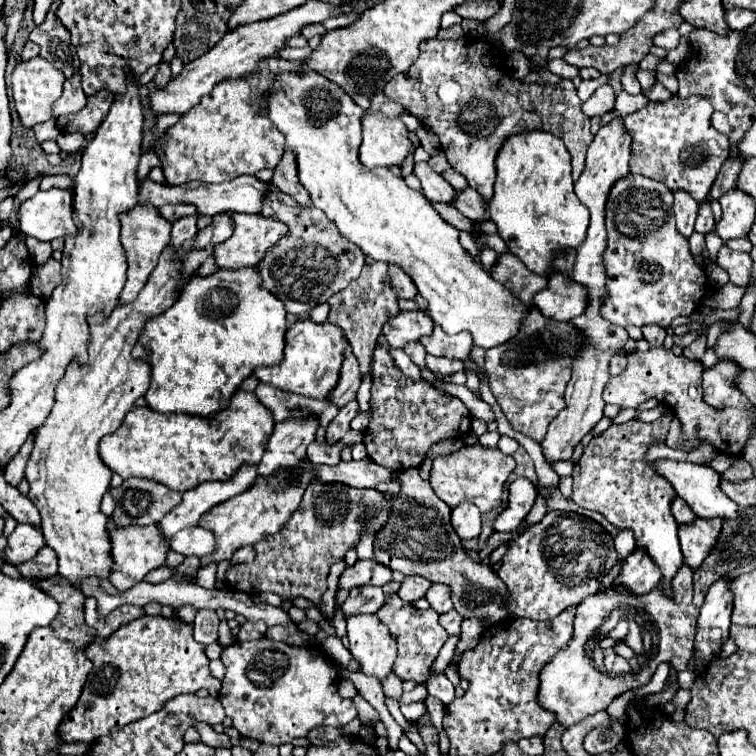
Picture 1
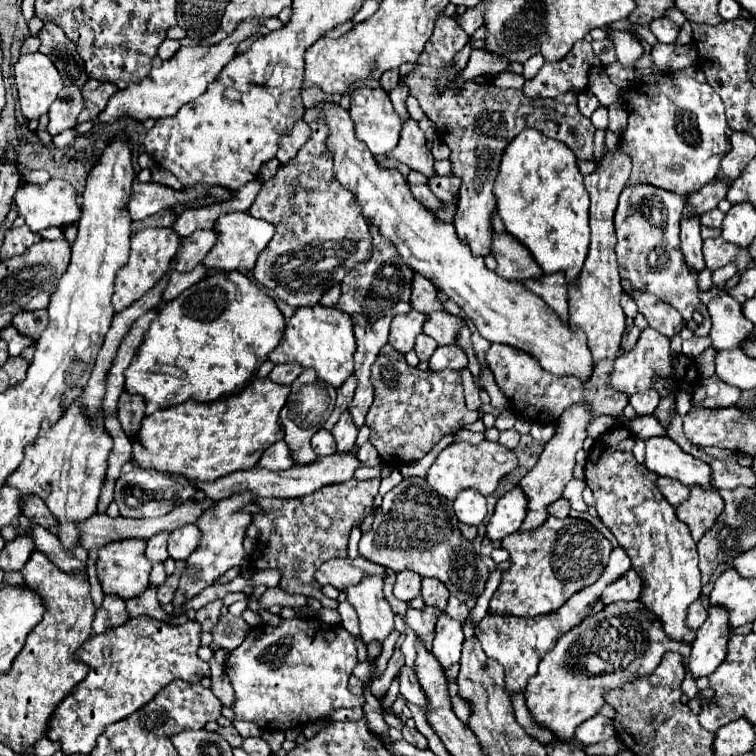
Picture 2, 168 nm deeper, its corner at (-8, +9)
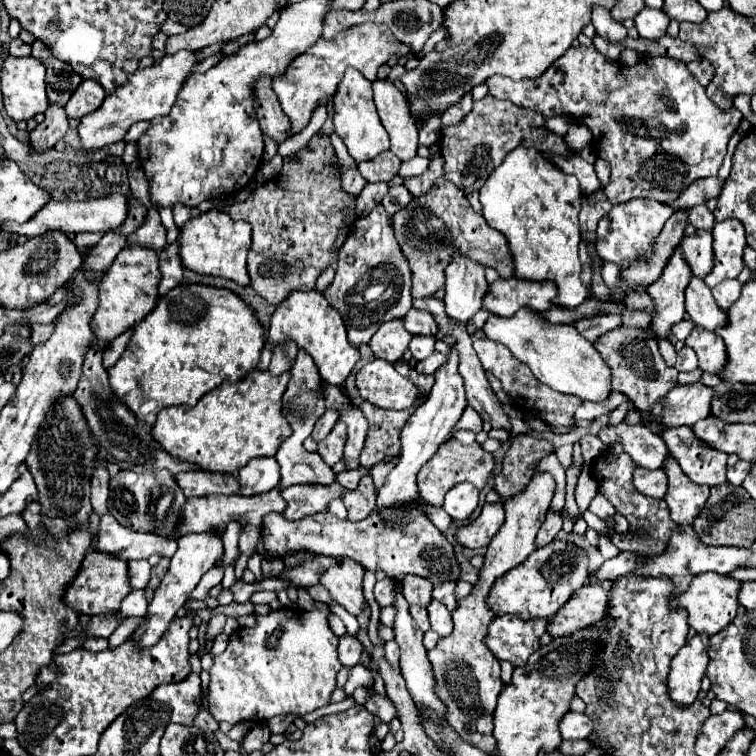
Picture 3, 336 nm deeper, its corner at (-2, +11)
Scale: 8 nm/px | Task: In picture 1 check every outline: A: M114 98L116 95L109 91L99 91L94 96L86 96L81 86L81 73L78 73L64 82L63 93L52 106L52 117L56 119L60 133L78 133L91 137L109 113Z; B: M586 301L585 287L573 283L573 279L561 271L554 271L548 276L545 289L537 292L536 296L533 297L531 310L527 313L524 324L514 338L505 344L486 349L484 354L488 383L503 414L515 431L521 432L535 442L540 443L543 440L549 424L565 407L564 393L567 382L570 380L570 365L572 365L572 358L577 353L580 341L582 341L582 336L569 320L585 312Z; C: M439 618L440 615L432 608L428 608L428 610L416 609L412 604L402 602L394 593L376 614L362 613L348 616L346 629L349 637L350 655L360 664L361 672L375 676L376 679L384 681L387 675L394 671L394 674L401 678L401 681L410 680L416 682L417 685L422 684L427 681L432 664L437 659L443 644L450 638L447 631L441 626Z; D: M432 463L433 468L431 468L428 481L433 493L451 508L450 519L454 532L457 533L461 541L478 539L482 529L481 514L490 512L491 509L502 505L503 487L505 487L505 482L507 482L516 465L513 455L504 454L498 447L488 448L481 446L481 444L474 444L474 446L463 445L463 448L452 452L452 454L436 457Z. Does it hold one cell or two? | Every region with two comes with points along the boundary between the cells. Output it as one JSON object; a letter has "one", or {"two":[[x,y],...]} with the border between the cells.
{"A":{"two":[[87,96],[86,103],[78,112],[63,115],[56,119]]},"B":{"two":[[532,307],[550,319],[568,321]]},"C":{"two":[[375,614],[396,642],[397,654],[393,663],[394,670]]},"D":{"two":[[451,509],[460,501],[465,500],[473,503],[482,512]]}}

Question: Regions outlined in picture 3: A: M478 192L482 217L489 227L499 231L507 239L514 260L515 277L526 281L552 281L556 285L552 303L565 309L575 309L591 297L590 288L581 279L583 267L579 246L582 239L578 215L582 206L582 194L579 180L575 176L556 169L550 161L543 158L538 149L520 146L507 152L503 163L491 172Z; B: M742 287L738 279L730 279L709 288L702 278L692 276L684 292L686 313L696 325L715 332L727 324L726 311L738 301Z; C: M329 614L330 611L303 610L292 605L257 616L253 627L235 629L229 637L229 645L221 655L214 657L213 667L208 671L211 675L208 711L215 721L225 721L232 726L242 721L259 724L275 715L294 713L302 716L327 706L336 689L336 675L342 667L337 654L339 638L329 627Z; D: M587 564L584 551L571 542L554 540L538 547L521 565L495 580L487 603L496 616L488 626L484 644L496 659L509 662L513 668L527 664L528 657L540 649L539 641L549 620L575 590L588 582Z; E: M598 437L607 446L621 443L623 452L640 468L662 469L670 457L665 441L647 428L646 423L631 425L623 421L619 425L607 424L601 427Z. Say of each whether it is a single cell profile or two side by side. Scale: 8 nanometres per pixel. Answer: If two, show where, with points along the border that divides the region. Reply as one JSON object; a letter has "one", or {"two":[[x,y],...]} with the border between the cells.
{"A":"one","B":{"two":[[711,288],[710,293],[714,302],[725,312]]},"C":"one","D":{"two":[[496,616],[510,614],[523,620],[548,620]]},"E":"one"}

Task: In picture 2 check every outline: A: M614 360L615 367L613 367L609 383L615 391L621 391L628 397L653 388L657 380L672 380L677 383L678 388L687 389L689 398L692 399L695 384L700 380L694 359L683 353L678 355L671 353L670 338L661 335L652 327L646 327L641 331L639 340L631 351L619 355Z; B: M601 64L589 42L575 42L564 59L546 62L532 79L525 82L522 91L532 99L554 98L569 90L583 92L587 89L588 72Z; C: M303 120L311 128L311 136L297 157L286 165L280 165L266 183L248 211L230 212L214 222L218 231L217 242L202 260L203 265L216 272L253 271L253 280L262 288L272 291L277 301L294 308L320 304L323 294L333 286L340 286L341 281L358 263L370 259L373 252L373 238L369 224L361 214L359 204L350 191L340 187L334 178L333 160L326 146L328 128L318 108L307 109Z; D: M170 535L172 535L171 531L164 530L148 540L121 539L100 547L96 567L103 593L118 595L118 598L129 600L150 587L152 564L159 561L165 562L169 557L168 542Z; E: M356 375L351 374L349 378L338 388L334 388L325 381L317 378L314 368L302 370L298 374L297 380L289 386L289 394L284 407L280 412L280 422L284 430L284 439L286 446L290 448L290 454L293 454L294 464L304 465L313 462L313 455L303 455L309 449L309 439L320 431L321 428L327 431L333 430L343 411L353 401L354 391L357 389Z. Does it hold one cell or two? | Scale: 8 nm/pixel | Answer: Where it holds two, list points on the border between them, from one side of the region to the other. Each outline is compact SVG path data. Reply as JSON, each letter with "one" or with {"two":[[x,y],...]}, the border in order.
{"A":"one","B":"one","C":{"two":[[247,211],[268,220],[275,228],[268,243],[256,256],[252,269]]},"D":{"two":[[147,540],[144,554],[152,563]]},"E":{"two":[[336,388],[334,407],[324,421],[323,427]]}}

